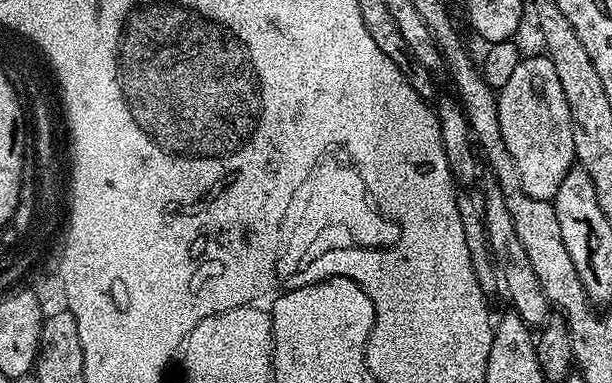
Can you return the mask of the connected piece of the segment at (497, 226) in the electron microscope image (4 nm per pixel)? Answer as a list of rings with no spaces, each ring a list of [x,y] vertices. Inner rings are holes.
[[[490,174],[482,180],[484,184],[484,209],[485,234],[488,245],[492,251],[492,258],[496,261],[499,279],[502,288],[508,291],[508,300],[511,311],[516,312],[530,326],[543,326],[550,315],[550,305],[542,286],[538,282],[538,274],[534,274],[534,266],[530,266],[530,258],[526,258],[526,250],[522,247],[522,241],[518,234],[514,234],[514,222],[510,218],[510,210],[502,198],[502,190],[498,182]]]

